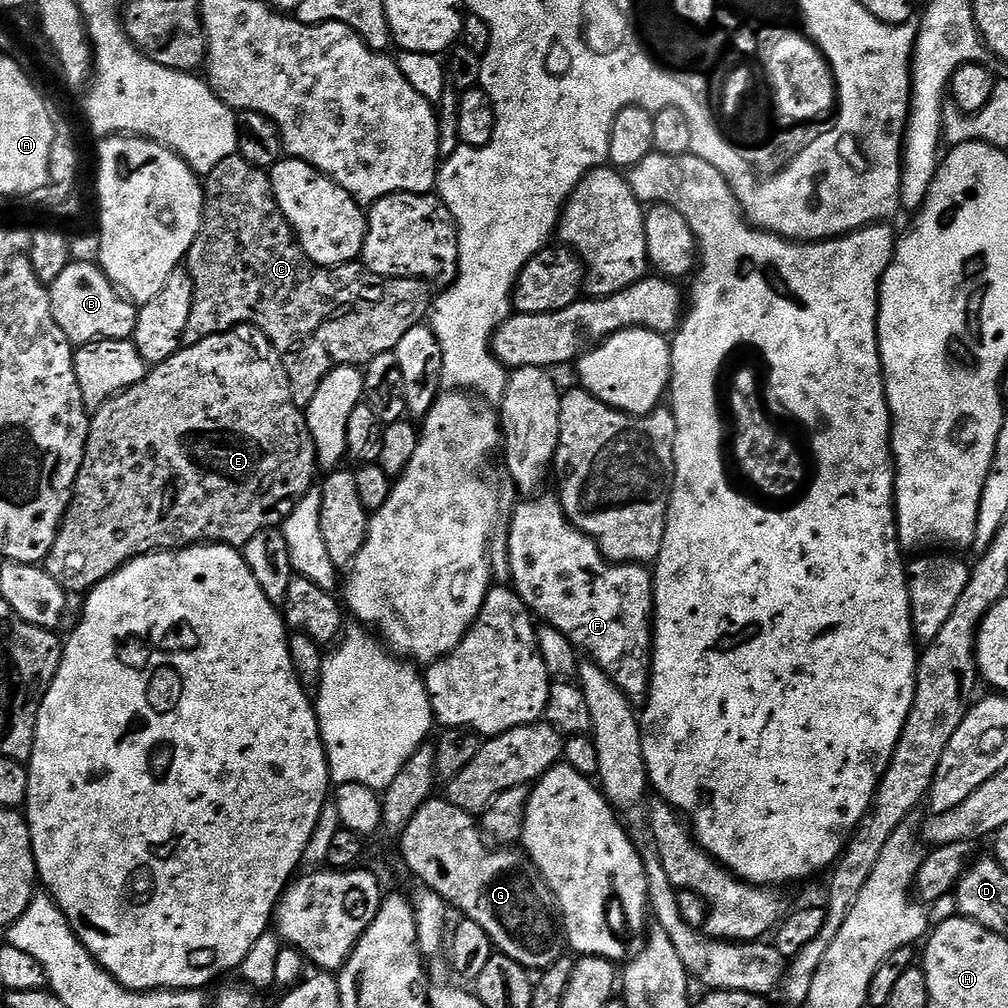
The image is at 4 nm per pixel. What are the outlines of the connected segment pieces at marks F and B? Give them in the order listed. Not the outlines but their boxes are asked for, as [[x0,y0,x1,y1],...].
[[506,494,656,702],[48,259,138,346]]

